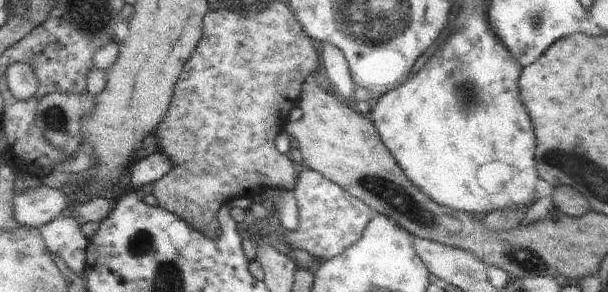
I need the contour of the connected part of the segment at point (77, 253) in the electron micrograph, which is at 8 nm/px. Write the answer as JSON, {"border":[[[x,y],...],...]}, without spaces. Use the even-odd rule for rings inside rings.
{"border":[[[59,216],[39,230],[47,250],[60,257],[74,274],[82,276],[86,268],[88,240],[82,232],[79,219],[76,216]]]}

